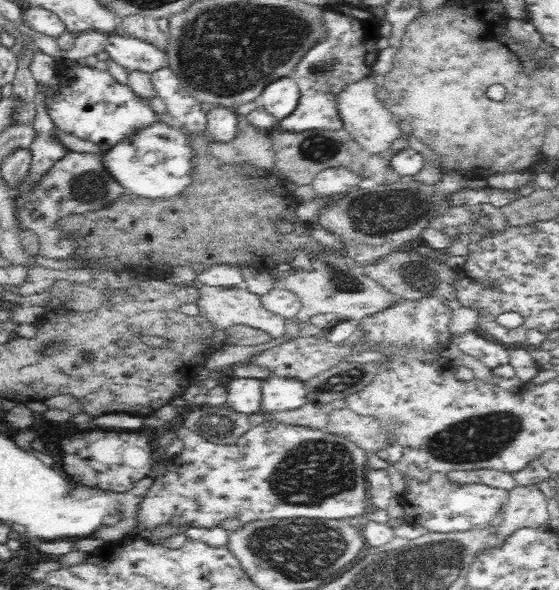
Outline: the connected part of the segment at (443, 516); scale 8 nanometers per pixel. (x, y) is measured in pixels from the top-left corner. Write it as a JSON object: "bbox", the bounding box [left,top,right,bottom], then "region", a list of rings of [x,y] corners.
{"bbox":[396,473,509,533],"region":[[[433,473],[425,481],[396,477],[398,483],[397,497],[403,506],[405,520],[424,526],[429,531],[450,533],[466,532],[476,527],[490,525],[498,513],[509,502],[509,489],[497,488],[483,483],[454,485],[445,478],[445,473]]]}

